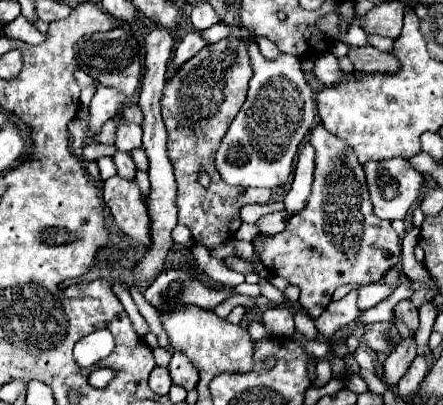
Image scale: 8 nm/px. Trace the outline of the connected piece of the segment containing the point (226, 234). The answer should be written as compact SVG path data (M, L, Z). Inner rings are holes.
M220 40L216 44L204 46L196 56L178 68L178 72L164 84L162 112L168 130L168 157L174 166L178 184L178 224L190 228L196 242L206 248L216 248L230 240L238 230L240 208L244 204L268 204L272 190L268 188L242 188L220 182L220 176L212 164L212 156L228 130L228 124L236 118L244 104L248 90L248 80L252 78L250 56L246 50L246 40ZM200 172L210 174L210 186L202 188L198 184Z

